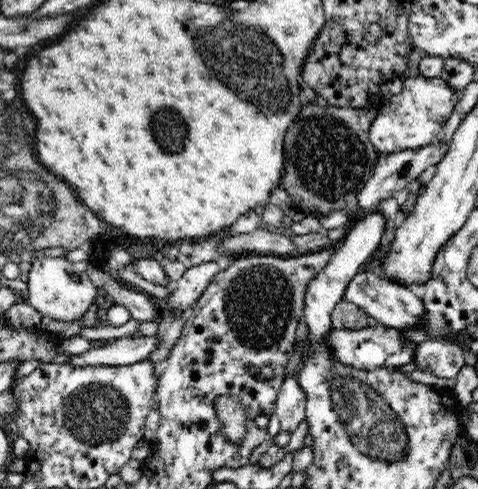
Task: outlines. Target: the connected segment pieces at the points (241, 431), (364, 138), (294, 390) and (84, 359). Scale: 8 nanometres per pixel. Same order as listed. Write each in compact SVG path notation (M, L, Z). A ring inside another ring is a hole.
M220 396L214 402L221 430L232 443L239 443L246 432L246 413L237 396Z
M304 106L296 124L286 134L286 168L279 187L288 192L294 202L300 206L303 212L311 215L330 214L332 210L342 210L350 213L356 210L358 194L365 183L373 176L376 163L382 157L368 137L370 124L374 122L378 114L376 108L320 108L320 106Z
M297 371L293 376L286 376L284 378L284 382L282 382L282 386L280 386L280 390L278 390L278 396L276 398L276 408L275 413L278 416L278 422L280 423L280 430L282 432L288 432L288 434L292 434L300 423L305 419L305 406L306 406L306 395L300 385L298 384Z
M155 336L120 337L112 344L69 355L67 362L70 366L128 366L147 358L157 346Z

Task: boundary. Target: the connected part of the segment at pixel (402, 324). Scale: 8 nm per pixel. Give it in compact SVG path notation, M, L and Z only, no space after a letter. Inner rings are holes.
M374 270L358 272L354 280L348 284L344 299L348 302L358 305L368 316L375 318L380 325L386 325L397 328L398 330L418 330L424 321L424 303L422 299L416 297L407 287L398 285L389 279L383 280Z

